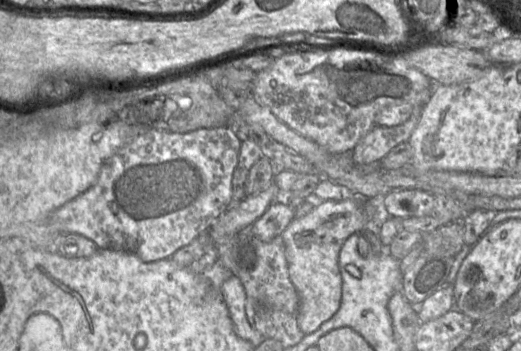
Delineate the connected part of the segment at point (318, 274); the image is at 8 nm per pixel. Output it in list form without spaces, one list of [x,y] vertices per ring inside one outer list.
[[[367,199],[317,201],[310,213],[294,218],[281,234],[289,278],[300,298],[297,323],[305,335],[316,331],[340,308],[342,276],[339,270],[339,253],[349,236],[361,233],[365,228],[366,215],[361,205],[362,200]]]

